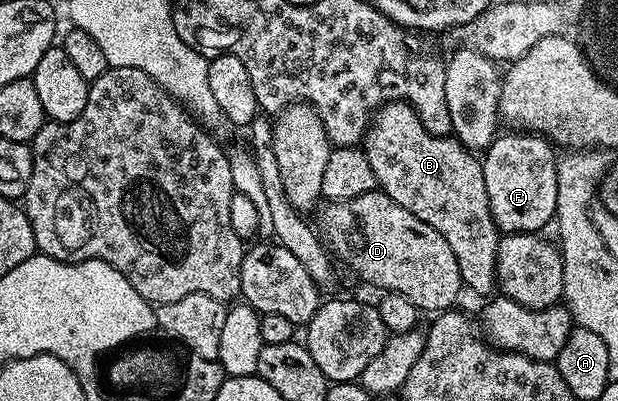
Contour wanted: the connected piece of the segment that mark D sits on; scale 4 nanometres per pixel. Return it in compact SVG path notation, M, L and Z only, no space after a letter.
M378 189L326 206L323 231L321 227L326 246L336 260L348 263L365 282L379 287L380 292L396 291L409 297L423 313L442 313L458 304L459 291L464 290L461 269L449 241L437 229L413 217L409 209L401 209L397 201Z

